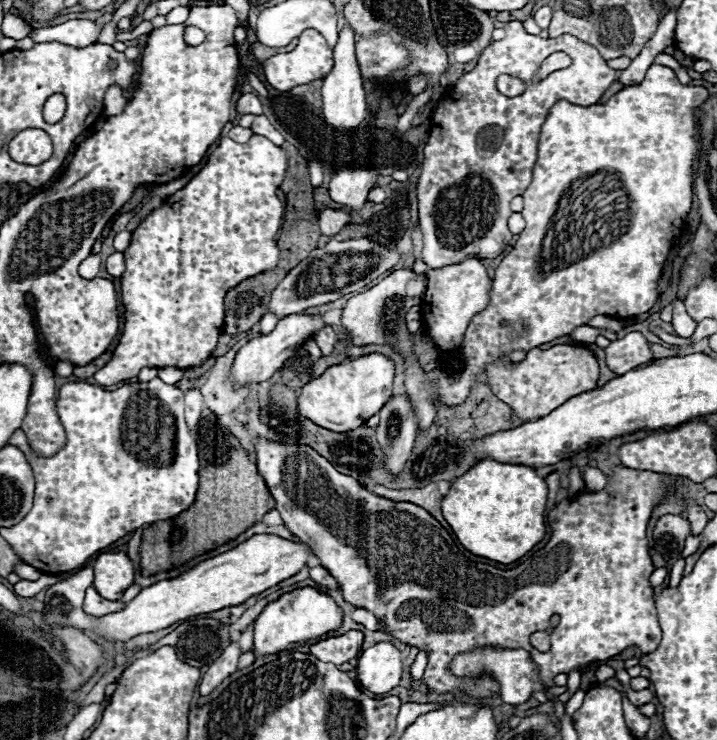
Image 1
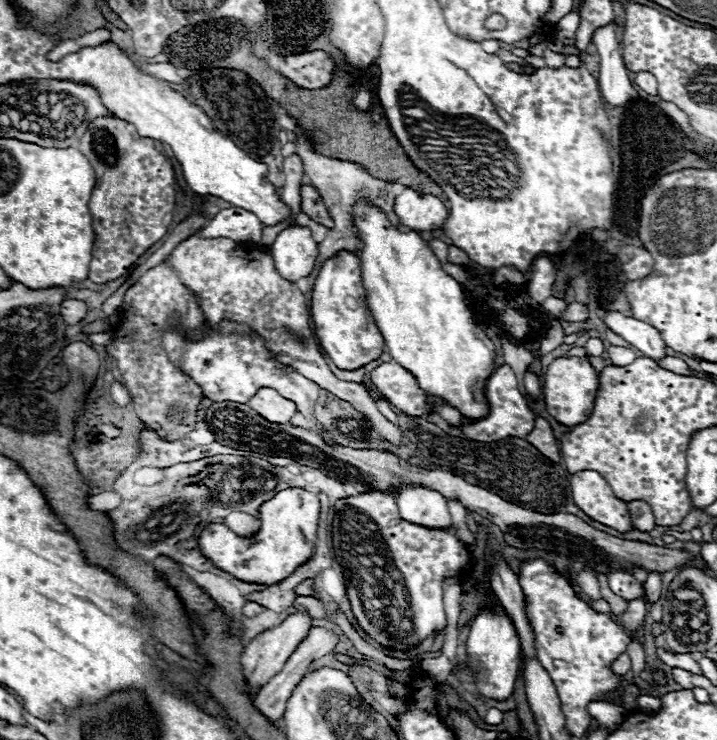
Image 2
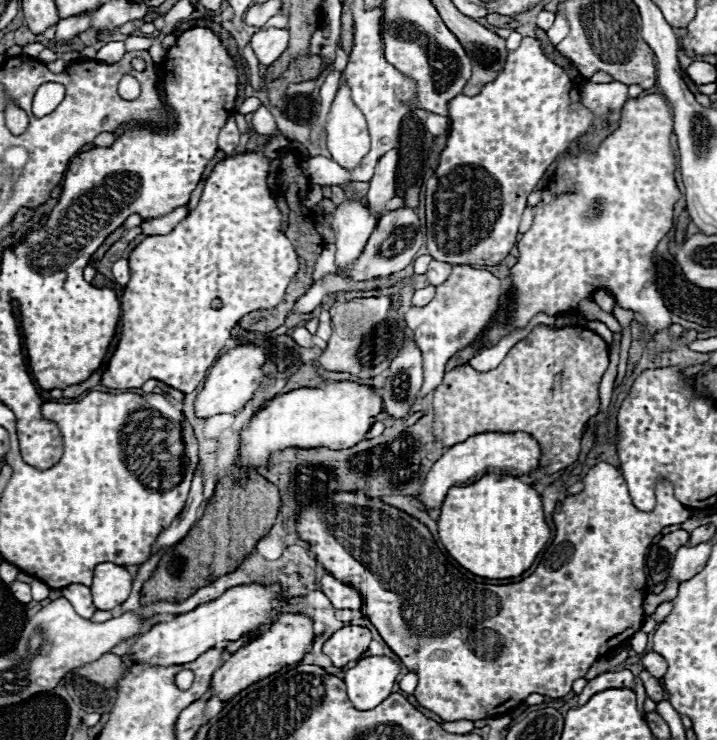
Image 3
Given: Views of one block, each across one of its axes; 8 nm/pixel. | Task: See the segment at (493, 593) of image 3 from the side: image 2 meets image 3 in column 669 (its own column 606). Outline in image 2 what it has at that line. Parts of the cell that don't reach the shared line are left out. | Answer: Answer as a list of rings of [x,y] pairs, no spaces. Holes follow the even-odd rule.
[[[582,470],[570,478],[574,504],[592,520],[618,532],[632,532],[632,516],[628,504],[616,498],[608,482],[594,470]]]

